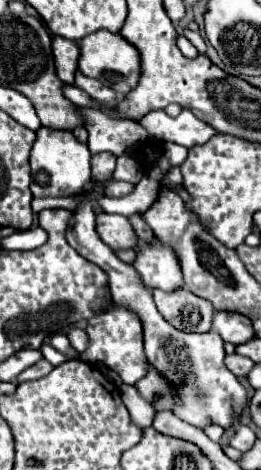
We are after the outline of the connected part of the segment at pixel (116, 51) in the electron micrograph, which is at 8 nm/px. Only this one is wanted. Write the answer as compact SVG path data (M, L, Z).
M100 30L94 34L88 34L80 40L80 60L78 70L88 76L100 80L104 86L112 88L118 94L128 94L140 78L140 58L138 50L134 50L124 38L118 34L110 34L108 30Z

